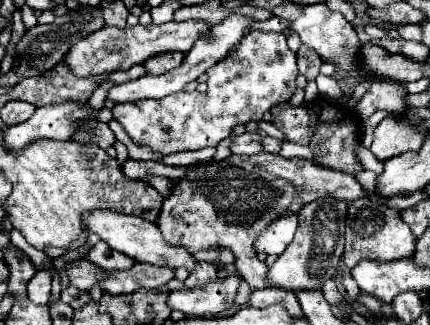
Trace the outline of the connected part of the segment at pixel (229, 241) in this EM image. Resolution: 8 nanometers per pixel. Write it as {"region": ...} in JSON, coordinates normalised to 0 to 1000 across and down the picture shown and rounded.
{"region":[[[537,474],[509,498],[435,511],[430,542],[398,554],[398,591],[379,615],[365,695],[388,745],[426,745],[444,769],[528,763],[547,788],[547,825],[584,886],[621,886],[612,843],[621,812],[598,794],[593,732],[653,658],[695,646],[733,615],[784,609],[821,622],[849,603],[840,566],[802,529],[733,505],[714,486],[658,486],[653,474]]]}

